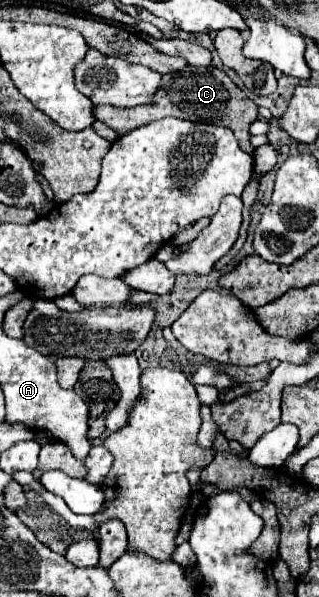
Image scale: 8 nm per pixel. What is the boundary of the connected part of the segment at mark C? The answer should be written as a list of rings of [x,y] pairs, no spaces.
[[[187,65],[183,71],[167,73],[161,77],[161,85],[157,93],[153,95],[151,103],[121,109],[115,105],[97,105],[93,109],[95,119],[107,123],[111,129],[115,129],[119,135],[129,133],[131,129],[137,129],[145,123],[151,123],[155,119],[163,117],[177,117],[177,119],[189,119],[189,121],[205,121],[211,125],[223,125],[229,127],[241,149],[247,153],[253,153],[253,147],[249,143],[249,125],[257,119],[257,105],[245,97],[245,93],[217,67],[191,67]]]

